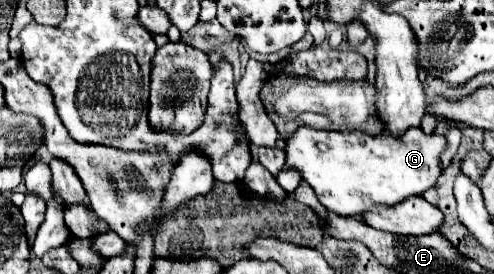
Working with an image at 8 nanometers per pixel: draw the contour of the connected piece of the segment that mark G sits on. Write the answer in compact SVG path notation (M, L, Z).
M301 126L285 138L287 160L281 170L297 170L301 174L301 180L313 188L317 200L331 212L341 216L359 216L377 204L395 206L409 196L421 196L425 190L433 188L441 174L437 156L443 150L445 138L437 134L425 134L421 128L411 128L401 138L393 138L387 132L369 136L363 132L327 132Z

